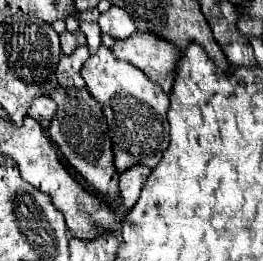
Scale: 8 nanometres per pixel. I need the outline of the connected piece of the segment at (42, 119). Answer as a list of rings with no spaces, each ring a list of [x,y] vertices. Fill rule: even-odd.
[[[36,96],[36,98],[32,100],[30,110],[28,110],[28,114],[30,114],[44,130],[48,128],[50,118],[54,116],[54,112],[56,112],[56,104],[52,102],[50,96]]]

